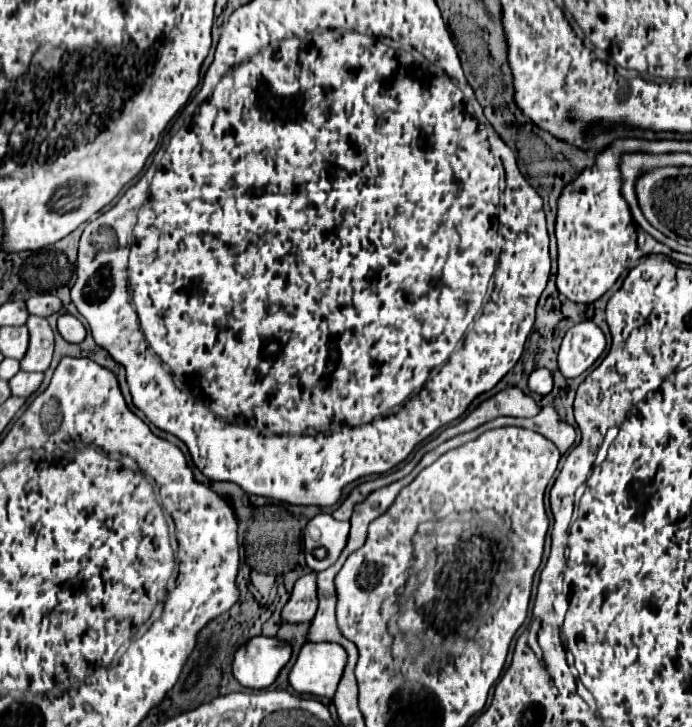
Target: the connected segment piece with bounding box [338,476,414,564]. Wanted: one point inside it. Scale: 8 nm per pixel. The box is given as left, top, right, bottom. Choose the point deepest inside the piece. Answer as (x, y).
(378, 502)

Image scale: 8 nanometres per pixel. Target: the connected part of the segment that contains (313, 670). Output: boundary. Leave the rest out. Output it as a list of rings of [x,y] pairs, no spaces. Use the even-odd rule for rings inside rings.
[[[306,642],[288,678],[294,690],[300,694],[332,698],[346,662],[346,650],[340,644]]]

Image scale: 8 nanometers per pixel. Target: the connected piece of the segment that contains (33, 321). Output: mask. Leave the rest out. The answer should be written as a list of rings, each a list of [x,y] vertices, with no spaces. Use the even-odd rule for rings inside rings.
[[[30,316],[26,322],[30,330],[30,348],[26,356],[20,360],[24,372],[44,372],[54,354],[54,330],[50,328],[46,318]]]

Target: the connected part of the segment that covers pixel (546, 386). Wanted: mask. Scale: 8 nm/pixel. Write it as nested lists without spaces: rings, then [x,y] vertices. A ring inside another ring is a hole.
[[[538,368],[530,374],[528,378],[528,386],[532,392],[536,394],[550,394],[552,388],[554,388],[554,378],[552,378],[552,372],[546,370],[546,368]]]

